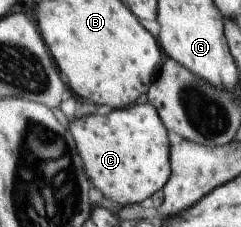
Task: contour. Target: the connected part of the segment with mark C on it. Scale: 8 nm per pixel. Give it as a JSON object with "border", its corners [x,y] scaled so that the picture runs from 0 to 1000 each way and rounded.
{"border":[[[635,454],[560,458],[481,476],[444,507],[357,507],[332,520],[286,524],[270,515],[286,573],[320,617],[328,661],[349,714],[365,780],[386,780],[390,819],[427,863],[502,912],[535,899],[585,899],[593,881],[627,872],[714,780],[710,652],[726,604],[685,555],[664,493]]]}

